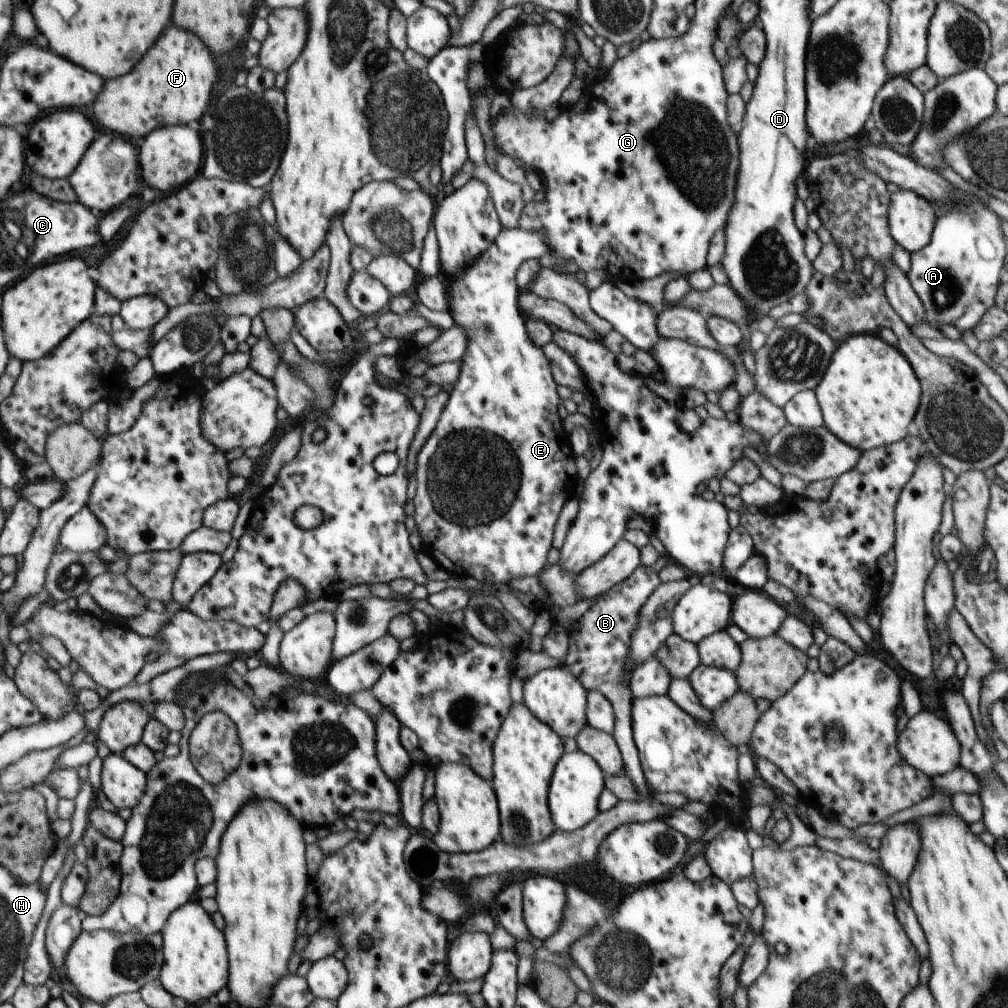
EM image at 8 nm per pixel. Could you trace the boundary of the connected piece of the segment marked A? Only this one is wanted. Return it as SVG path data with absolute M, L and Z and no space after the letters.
M954 186L950 194L950 208L944 208L943 212L942 216L936 218L930 243L922 250L910 253L911 266L906 278L926 310L926 323L936 328L941 324L950 324L964 333L973 330L994 305L996 292L1001 285L1000 273L1005 266L1006 242L999 217L989 202L982 202L979 195L966 194Z

